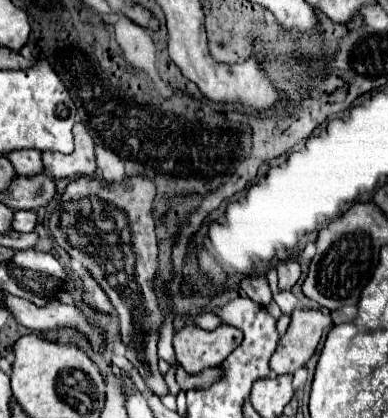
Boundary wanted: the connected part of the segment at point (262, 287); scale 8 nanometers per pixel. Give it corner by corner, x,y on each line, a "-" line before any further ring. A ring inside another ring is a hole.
264,275
262,277
244,277
240,281
240,287
250,299
258,301
260,305
268,305
272,301
272,291
270,291
268,279

